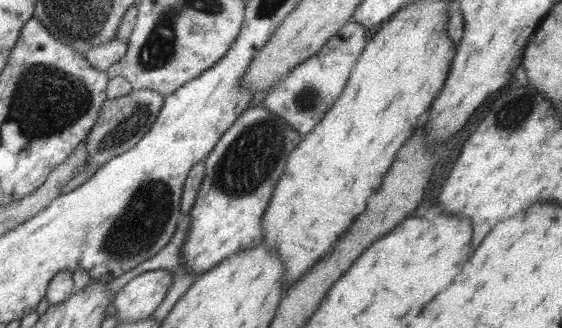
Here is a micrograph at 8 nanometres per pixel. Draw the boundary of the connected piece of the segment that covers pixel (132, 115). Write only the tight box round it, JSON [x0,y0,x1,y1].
[76,89,162,173]

